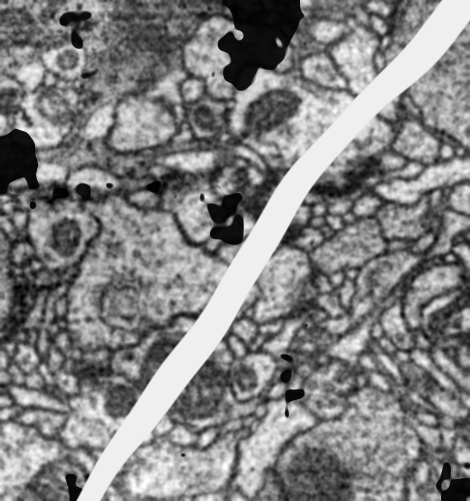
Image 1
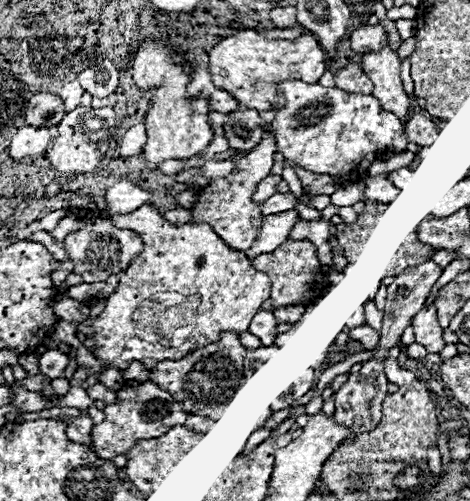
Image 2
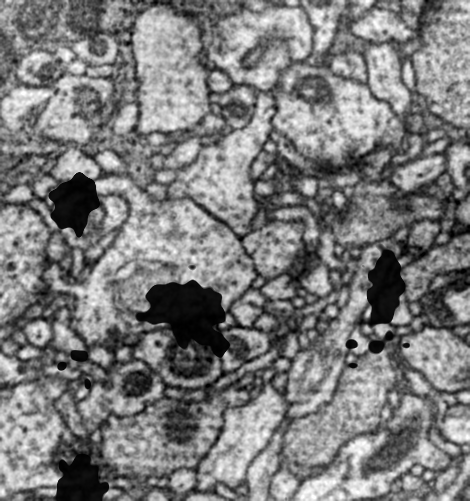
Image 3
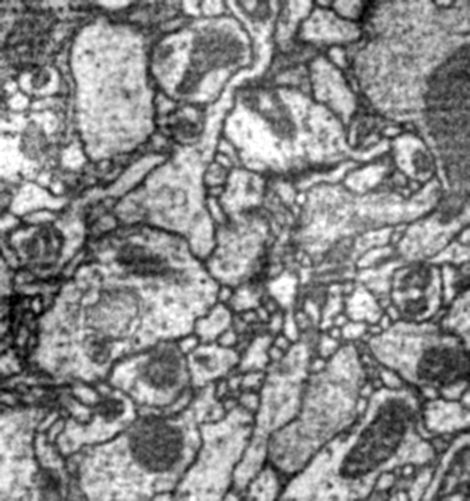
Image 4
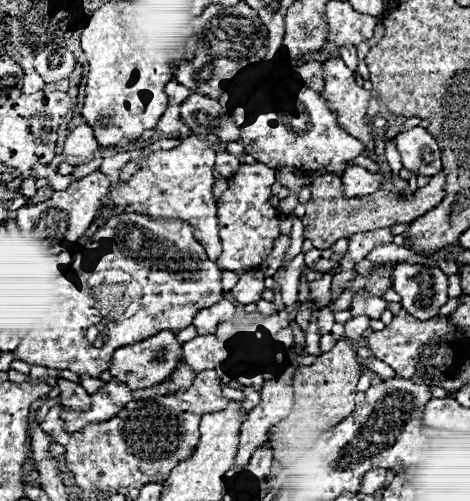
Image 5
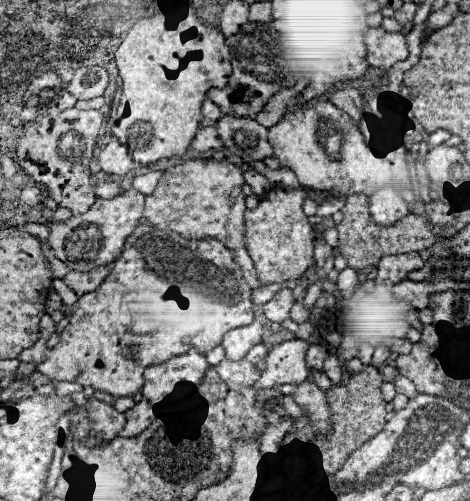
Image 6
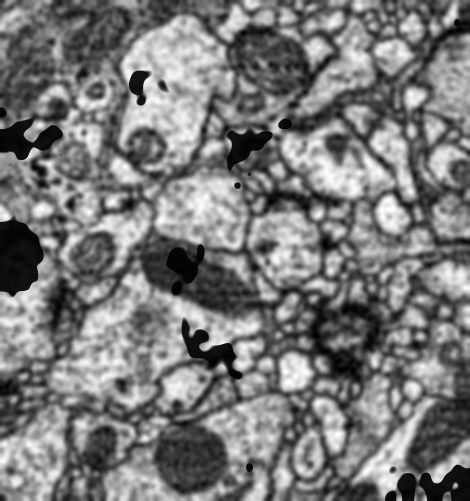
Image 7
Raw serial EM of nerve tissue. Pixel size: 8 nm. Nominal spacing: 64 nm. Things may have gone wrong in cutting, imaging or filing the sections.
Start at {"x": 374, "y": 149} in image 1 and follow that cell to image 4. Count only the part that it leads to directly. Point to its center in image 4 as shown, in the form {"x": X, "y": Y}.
{"x": 277, "y": 130}

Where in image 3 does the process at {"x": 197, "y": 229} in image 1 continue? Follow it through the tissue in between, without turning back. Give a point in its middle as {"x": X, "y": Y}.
{"x": 220, "y": 180}

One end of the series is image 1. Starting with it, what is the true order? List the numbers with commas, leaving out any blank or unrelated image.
1, 2, 3, 4, 5, 6, 7

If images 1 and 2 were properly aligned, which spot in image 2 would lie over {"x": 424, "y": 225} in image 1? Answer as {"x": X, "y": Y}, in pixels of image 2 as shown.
{"x": 458, "y": 231}

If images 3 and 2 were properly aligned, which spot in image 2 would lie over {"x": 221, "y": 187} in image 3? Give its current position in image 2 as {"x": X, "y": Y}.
{"x": 233, "y": 211}

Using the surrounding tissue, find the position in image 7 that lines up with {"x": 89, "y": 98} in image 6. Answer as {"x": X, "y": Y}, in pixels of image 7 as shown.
{"x": 93, "y": 109}

